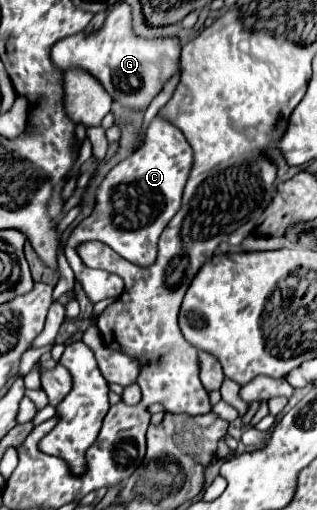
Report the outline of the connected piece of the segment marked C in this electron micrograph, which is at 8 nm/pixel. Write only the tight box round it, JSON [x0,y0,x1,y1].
[64,116,192,304]

